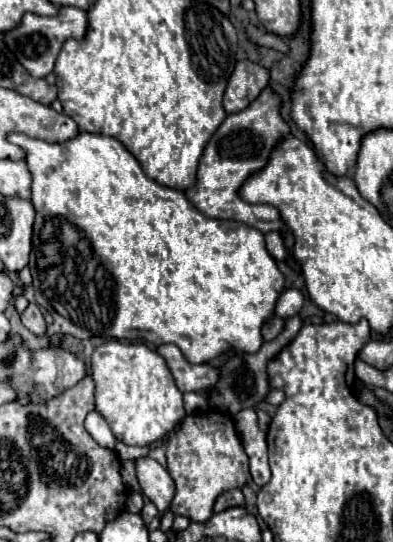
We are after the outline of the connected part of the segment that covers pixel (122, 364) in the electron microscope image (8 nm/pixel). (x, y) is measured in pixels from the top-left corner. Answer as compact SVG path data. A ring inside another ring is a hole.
M109 340L95 348L91 360L95 410L109 422L115 438L129 446L151 446L163 440L185 416L183 394L177 390L167 362L145 344Z

